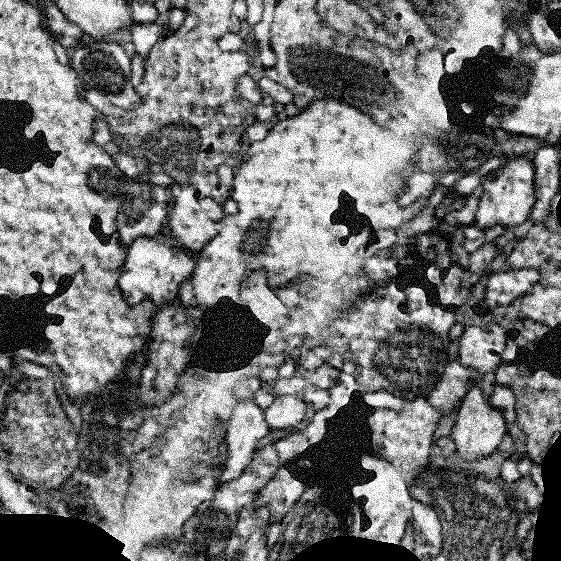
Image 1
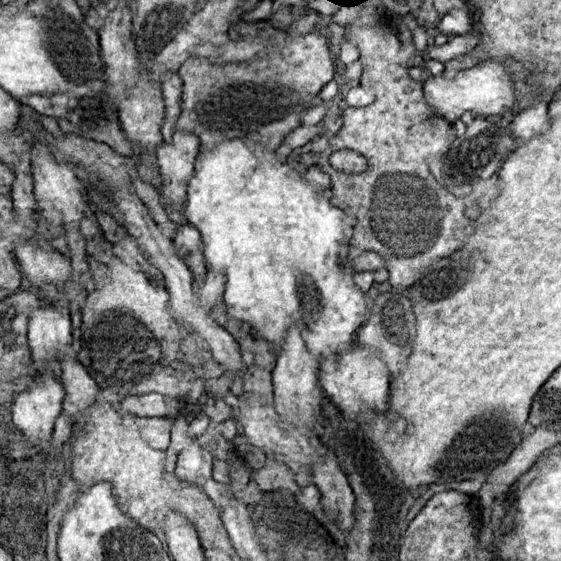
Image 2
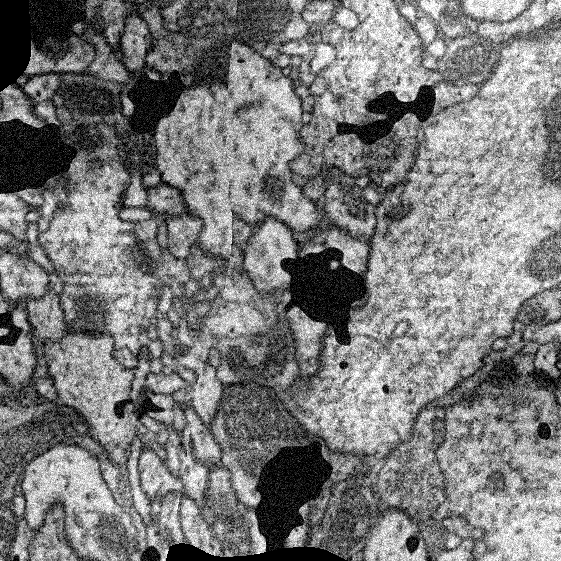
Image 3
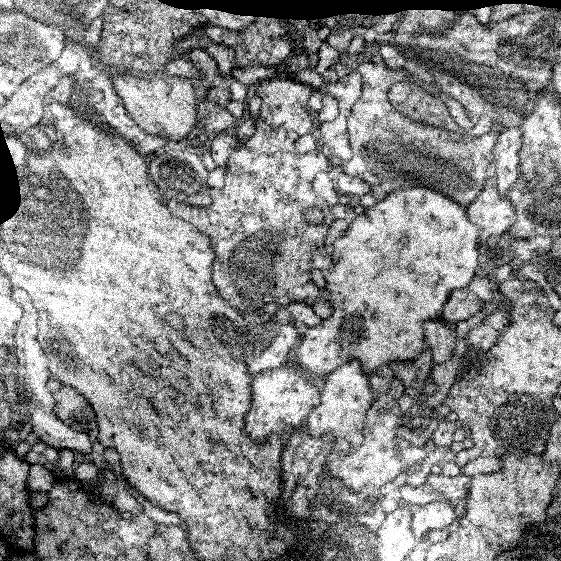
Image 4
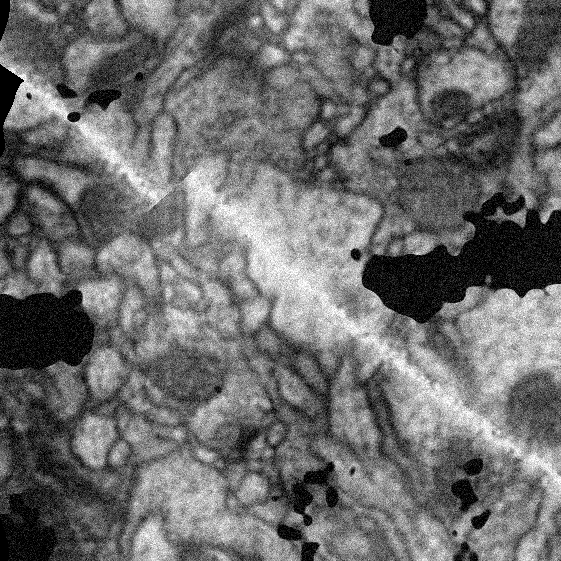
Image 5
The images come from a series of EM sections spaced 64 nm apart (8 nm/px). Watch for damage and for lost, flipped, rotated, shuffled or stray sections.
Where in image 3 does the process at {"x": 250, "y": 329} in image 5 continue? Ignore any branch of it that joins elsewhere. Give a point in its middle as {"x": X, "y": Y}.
{"x": 184, "y": 231}

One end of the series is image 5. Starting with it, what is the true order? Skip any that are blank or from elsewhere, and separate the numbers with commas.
5, 2, 1, 4, 3

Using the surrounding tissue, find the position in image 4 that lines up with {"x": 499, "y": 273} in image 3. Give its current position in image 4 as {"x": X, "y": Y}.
{"x": 120, "y": 380}

